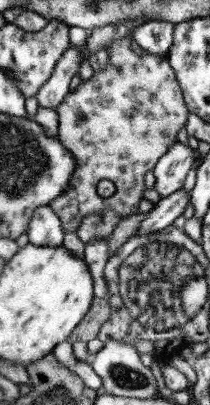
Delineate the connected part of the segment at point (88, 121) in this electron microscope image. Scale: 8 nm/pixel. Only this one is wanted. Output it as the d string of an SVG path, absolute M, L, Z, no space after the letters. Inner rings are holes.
M132 37L112 43L108 54L110 60L106 71L100 71L92 79L81 82L56 108L59 114L59 140L77 160L71 186L49 204L62 219L65 232L75 232L86 216L104 214L108 208L115 210L120 218L138 214L138 206L144 200L147 188L147 174L155 169L172 144L178 142L178 130L186 126L190 114L176 70L168 56L150 55ZM102 180L113 182L116 188L113 195L103 198L98 194L98 184Z

